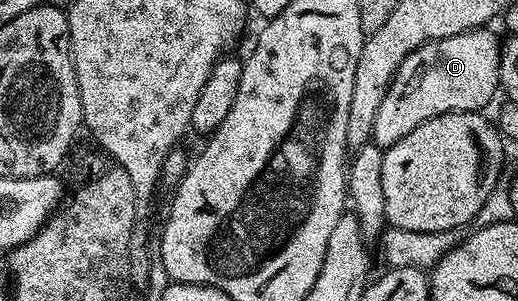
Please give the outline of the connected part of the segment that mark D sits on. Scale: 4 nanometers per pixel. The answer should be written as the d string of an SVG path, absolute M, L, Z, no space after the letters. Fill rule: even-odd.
M482 27L473 29L469 33L451 35L447 39L429 41L426 45L420 45L399 67L399 71L389 84L387 95L383 95L383 103L379 103L379 111L375 114L372 140L382 147L388 147L399 143L415 127L423 122L438 117L444 113L475 113L484 110L484 105L499 93L501 79L501 46L502 42L492 33L492 28Z

